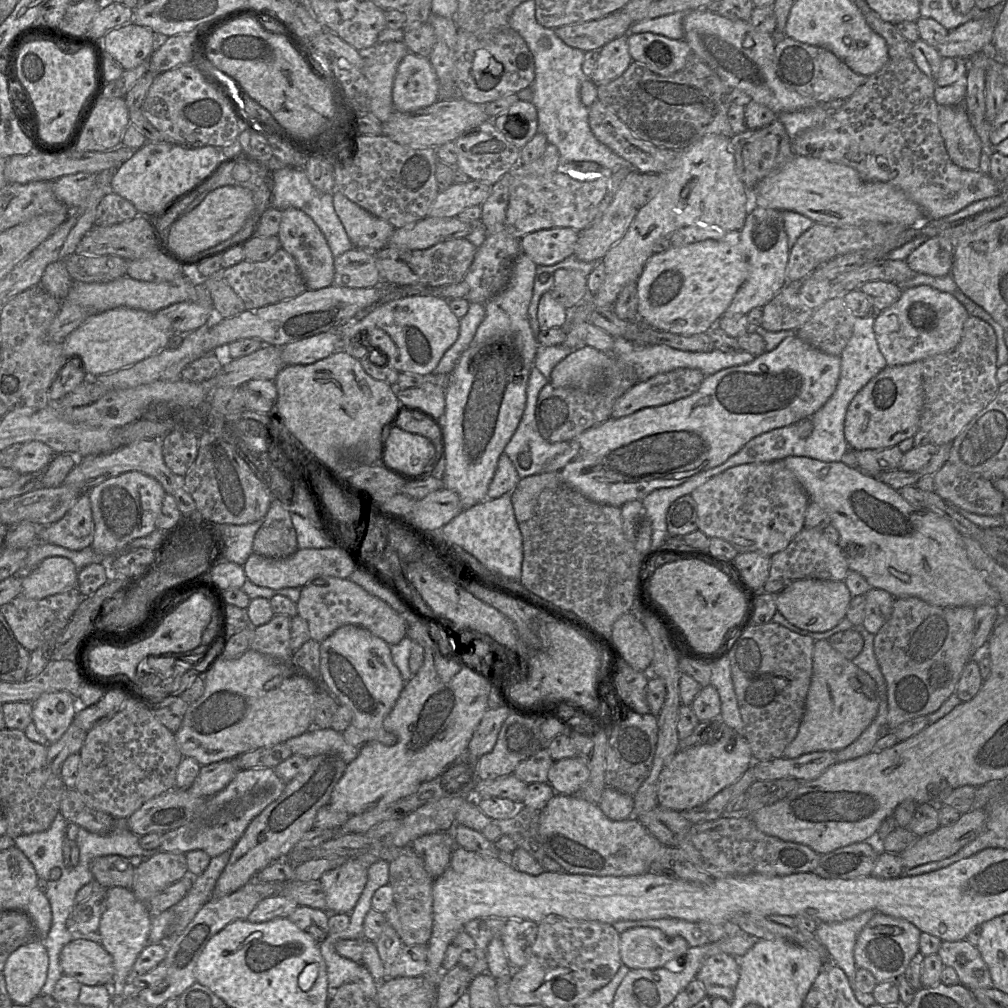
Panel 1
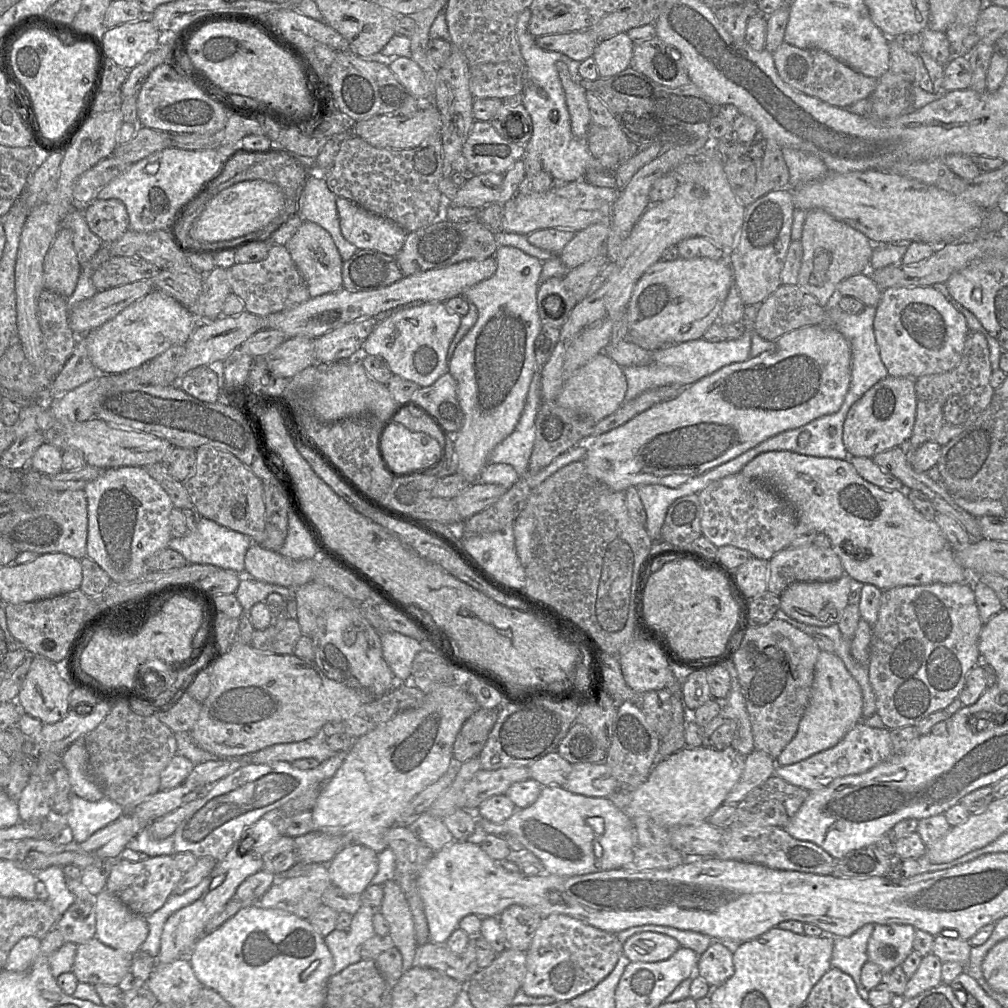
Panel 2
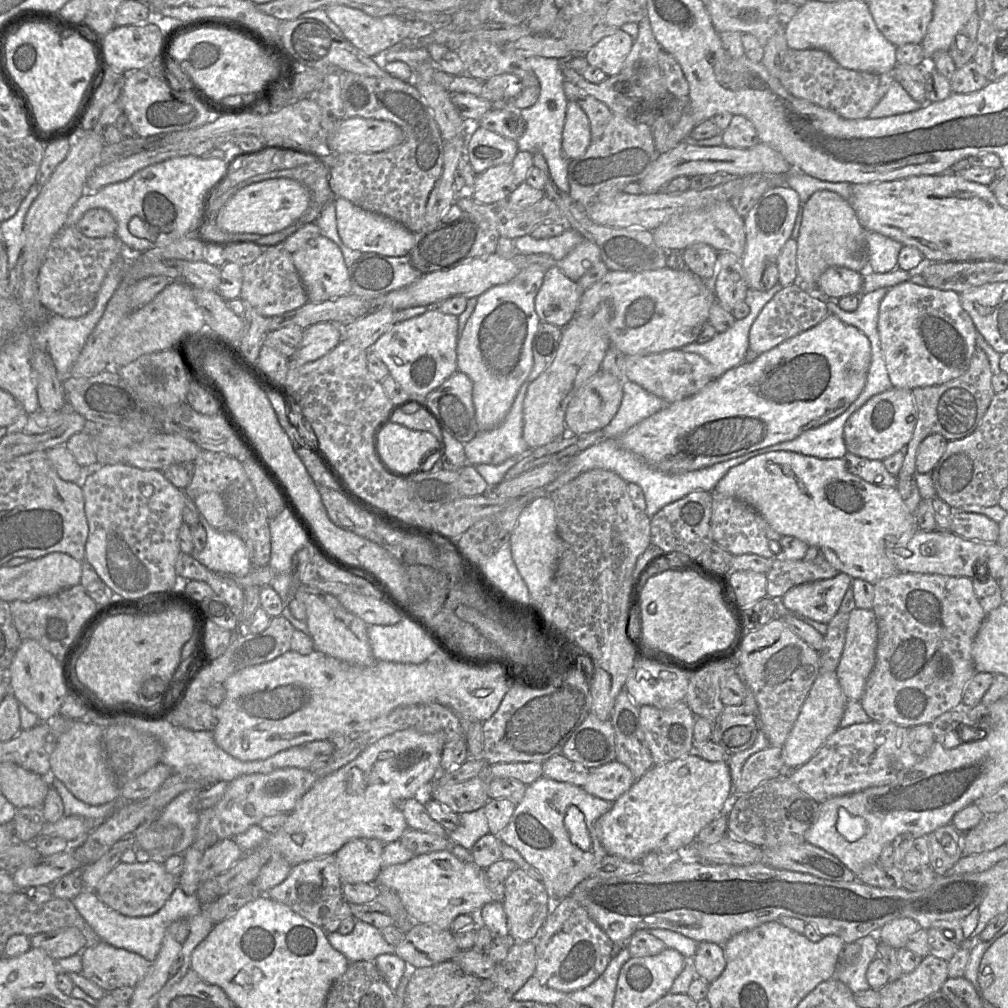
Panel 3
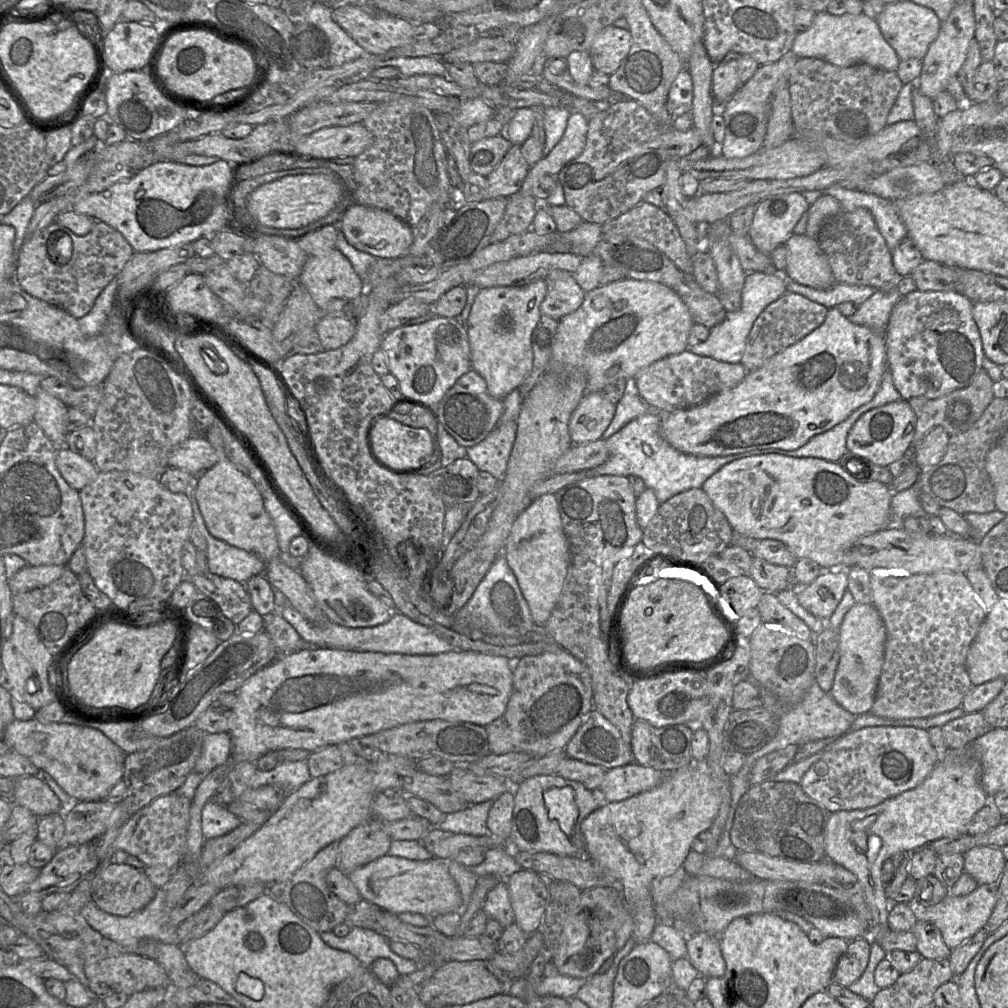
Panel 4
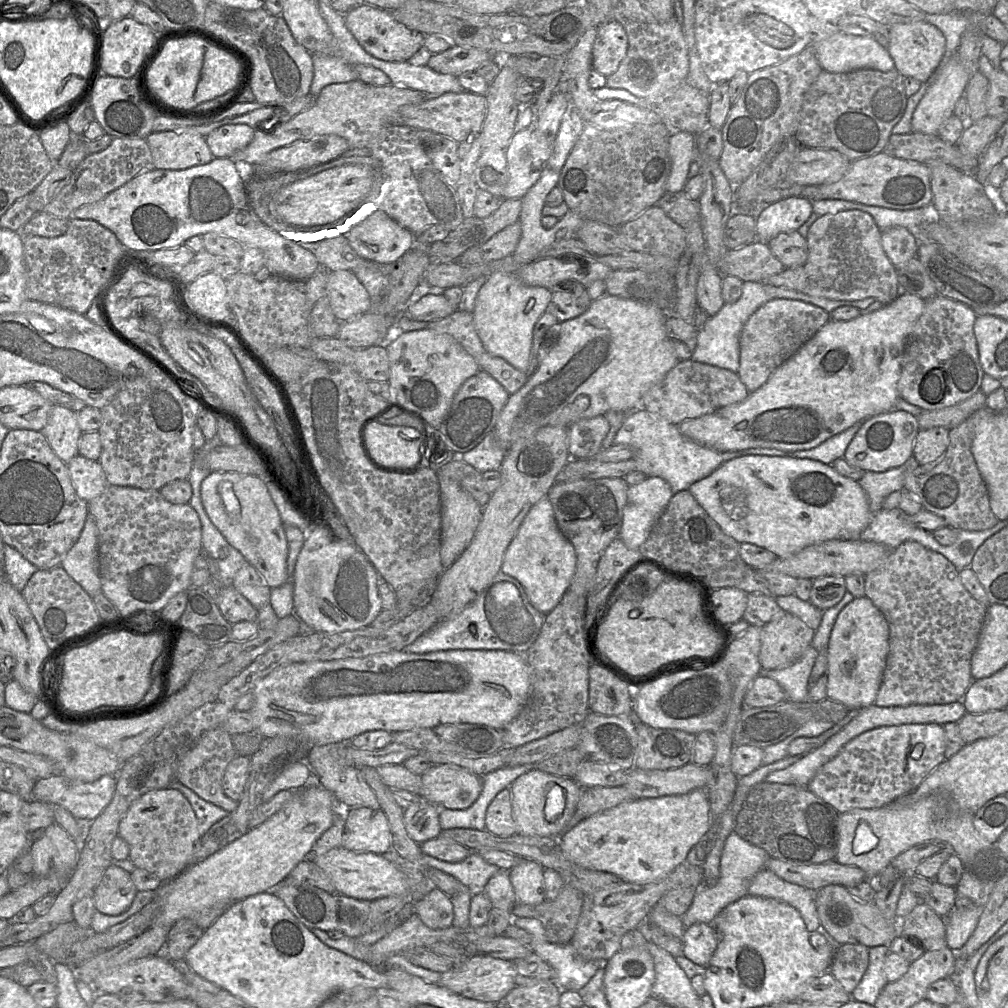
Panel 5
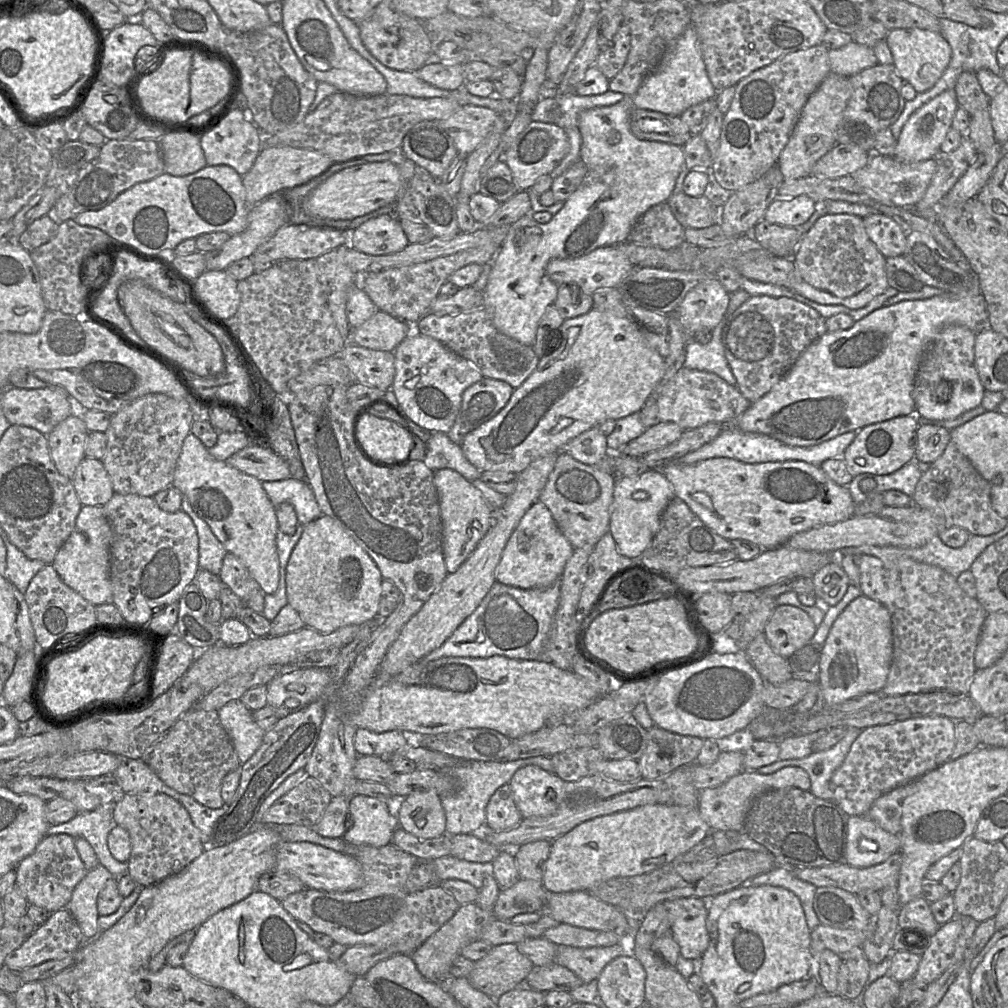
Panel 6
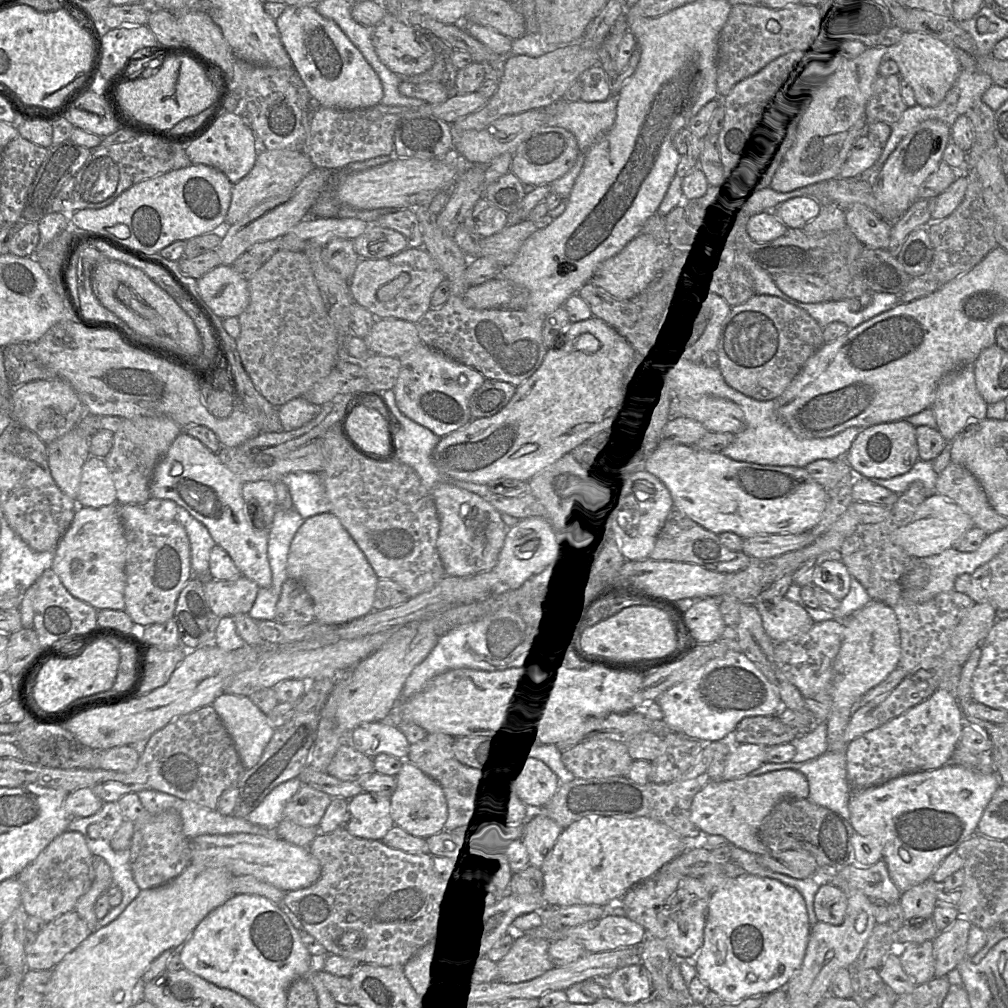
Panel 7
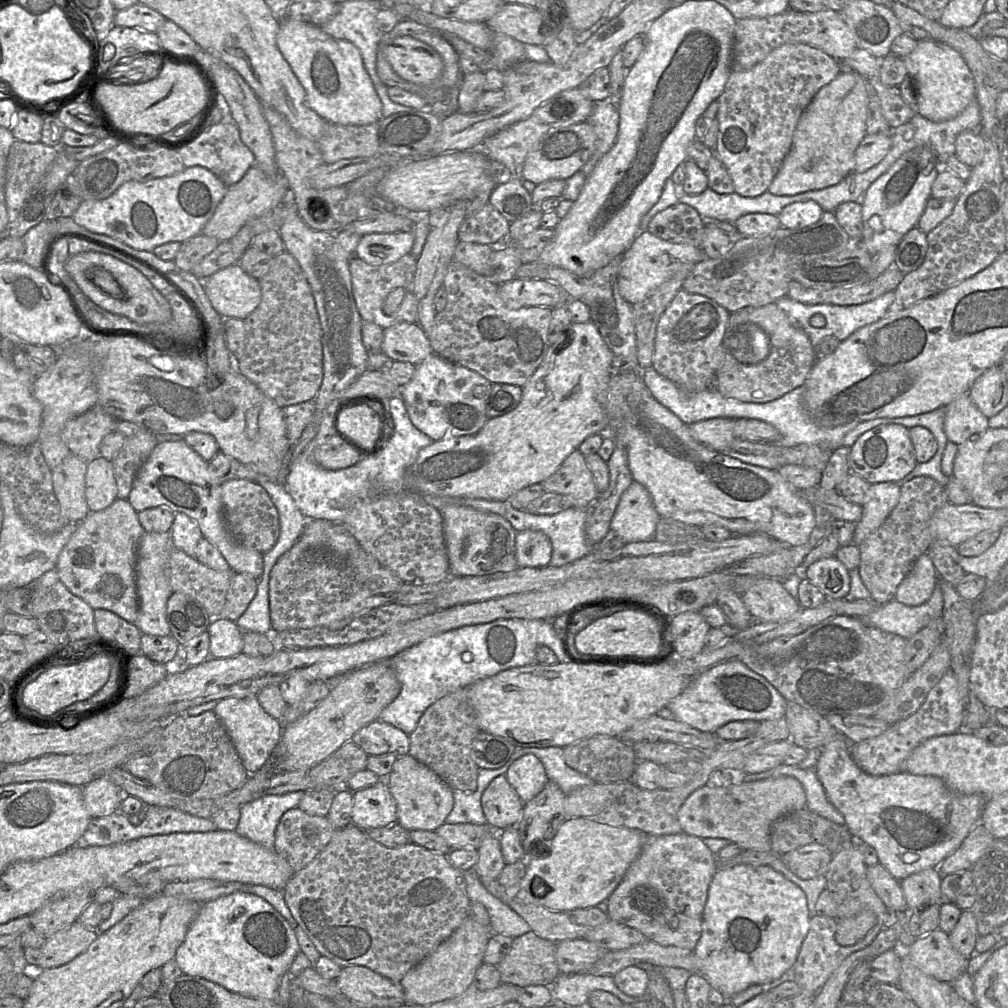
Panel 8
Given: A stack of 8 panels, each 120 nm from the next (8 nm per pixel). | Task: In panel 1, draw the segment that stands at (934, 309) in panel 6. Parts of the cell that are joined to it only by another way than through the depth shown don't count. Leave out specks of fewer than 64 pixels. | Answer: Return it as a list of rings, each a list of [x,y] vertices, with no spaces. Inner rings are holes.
[[[797,334],[785,338],[780,345],[770,351],[755,357],[753,361],[743,365],[737,365],[720,370],[705,377],[700,388],[690,396],[681,398],[669,404],[647,407],[621,418],[610,417],[607,421],[591,427],[569,442],[569,448],[562,454],[557,455],[543,468],[543,472],[558,472],[564,480],[574,489],[588,499],[599,503],[622,507],[626,502],[643,500],[647,495],[657,489],[678,486],[692,476],[723,464],[731,456],[754,437],[769,432],[773,429],[789,426],[804,419],[809,419],[816,413],[833,395],[836,390],[841,371],[841,358],[829,355],[813,347],[800,339]]]

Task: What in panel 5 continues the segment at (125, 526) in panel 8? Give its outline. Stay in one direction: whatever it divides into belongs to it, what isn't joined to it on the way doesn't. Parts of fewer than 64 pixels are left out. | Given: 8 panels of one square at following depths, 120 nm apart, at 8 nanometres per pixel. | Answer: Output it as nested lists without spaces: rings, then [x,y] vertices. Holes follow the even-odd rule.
[[[89,512],[77,542],[67,552],[60,566],[91,598],[102,591],[98,567],[98,529]]]

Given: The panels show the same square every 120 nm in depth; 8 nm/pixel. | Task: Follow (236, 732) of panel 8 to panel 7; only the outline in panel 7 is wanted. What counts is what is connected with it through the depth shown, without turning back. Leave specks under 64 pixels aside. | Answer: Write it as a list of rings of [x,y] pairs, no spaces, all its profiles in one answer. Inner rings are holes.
[[[227,692],[220,694],[213,701],[212,706],[232,738],[244,768],[250,769],[254,767],[260,760],[265,747],[275,731],[267,715],[248,696],[235,695]]]

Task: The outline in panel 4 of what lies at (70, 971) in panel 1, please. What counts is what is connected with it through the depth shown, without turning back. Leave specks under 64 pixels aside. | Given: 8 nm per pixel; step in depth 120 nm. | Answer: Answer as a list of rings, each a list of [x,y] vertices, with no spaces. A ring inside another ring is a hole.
[[[123,954],[106,958],[84,966],[89,982],[89,989],[97,997],[105,997],[115,993],[131,996],[135,993],[158,987],[171,988],[170,979],[165,969],[155,960],[141,955]]]

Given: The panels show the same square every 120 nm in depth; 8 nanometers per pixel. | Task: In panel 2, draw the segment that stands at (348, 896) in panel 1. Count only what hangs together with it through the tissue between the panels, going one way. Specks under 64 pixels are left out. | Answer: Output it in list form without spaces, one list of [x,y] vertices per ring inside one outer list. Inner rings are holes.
[[[350,844],[328,863],[332,883],[342,891],[362,895],[378,871],[378,853],[361,845]]]

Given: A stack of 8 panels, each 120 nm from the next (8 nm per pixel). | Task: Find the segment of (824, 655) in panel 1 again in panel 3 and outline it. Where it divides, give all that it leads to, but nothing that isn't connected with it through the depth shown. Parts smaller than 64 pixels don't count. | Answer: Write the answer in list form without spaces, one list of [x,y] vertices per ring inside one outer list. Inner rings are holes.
[[[822,671],[814,681],[801,708],[794,727],[782,746],[782,754],[787,768],[798,768],[807,763],[839,728],[848,698],[843,692],[836,671]]]

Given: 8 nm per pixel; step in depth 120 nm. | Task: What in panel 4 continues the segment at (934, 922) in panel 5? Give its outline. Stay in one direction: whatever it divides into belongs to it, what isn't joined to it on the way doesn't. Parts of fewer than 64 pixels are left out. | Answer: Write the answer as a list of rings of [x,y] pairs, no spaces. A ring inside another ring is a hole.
[[[918,920],[912,932],[917,939],[917,952],[922,957],[932,959],[949,958],[951,949],[945,944],[941,931],[928,921]]]

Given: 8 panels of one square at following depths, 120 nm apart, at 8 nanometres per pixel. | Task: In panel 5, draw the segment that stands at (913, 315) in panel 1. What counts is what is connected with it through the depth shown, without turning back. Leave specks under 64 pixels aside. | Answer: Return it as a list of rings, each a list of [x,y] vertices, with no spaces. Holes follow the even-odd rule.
[[[940,294],[925,300],[924,310],[907,339],[901,359],[898,381],[901,398],[923,410],[940,410],[966,400],[981,389],[984,372],[974,334],[976,318],[970,306]],[[933,369],[941,369],[945,374],[946,389],[942,399],[930,391],[923,391]]]

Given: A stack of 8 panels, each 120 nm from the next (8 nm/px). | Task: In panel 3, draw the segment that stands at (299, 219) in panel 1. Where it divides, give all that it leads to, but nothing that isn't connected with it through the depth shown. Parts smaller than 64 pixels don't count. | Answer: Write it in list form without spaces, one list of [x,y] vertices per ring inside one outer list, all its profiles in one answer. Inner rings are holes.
[[[323,235],[311,239],[291,255],[295,268],[305,288],[308,302],[320,303],[351,293],[348,267],[340,248]]]

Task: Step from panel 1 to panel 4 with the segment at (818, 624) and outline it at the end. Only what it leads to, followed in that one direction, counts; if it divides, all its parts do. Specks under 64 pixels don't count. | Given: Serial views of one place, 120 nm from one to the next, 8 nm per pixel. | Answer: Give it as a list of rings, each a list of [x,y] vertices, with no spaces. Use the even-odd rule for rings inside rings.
[[[846,569],[822,570],[810,585],[797,590],[798,602],[806,611],[826,621],[836,610],[847,587]]]

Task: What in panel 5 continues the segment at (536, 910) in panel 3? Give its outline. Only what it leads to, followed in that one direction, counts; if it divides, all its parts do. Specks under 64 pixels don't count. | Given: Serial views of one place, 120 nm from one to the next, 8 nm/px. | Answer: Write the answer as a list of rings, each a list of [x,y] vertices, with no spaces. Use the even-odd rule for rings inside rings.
[[[521,858],[508,870],[517,903],[539,905],[546,900],[543,868],[536,861]]]

